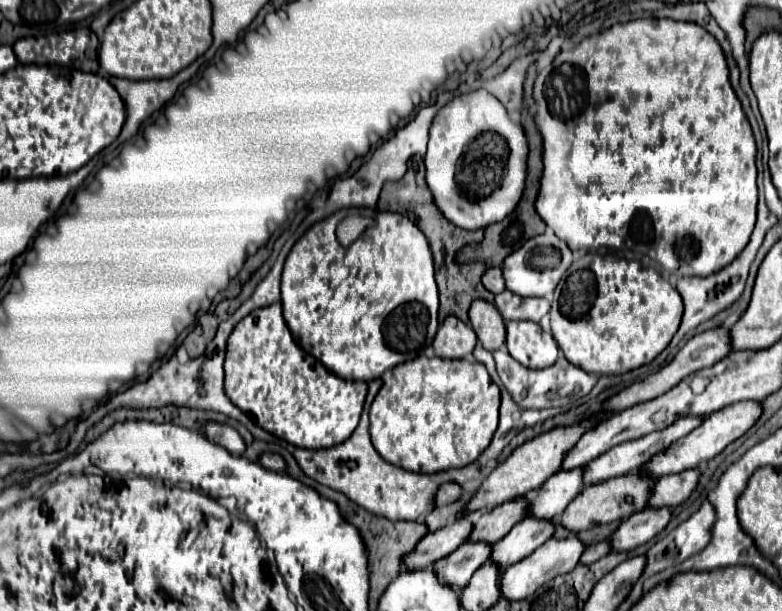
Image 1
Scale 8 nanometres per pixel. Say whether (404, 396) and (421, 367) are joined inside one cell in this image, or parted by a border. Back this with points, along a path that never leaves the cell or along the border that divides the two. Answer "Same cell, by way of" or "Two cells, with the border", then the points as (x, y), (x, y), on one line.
Same cell, by way of (415, 383)

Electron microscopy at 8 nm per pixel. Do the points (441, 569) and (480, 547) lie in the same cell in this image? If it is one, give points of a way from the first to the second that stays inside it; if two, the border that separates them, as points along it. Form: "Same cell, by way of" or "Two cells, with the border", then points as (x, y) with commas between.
Same cell, by way of (471, 564)

